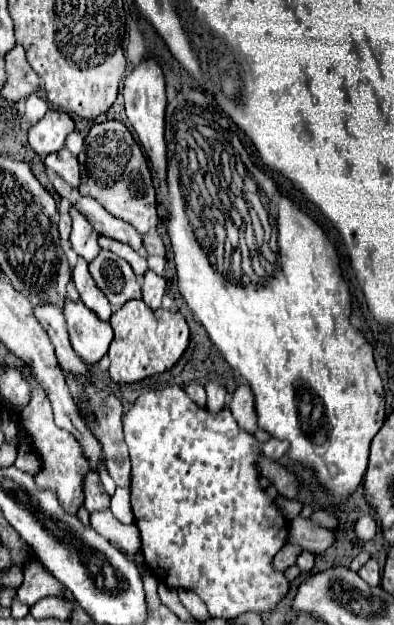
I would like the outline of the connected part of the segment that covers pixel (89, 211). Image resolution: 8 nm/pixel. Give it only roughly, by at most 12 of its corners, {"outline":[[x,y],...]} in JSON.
{"outline":[[60,178],[54,188],[88,218],[98,234],[144,252],[142,234]]}

